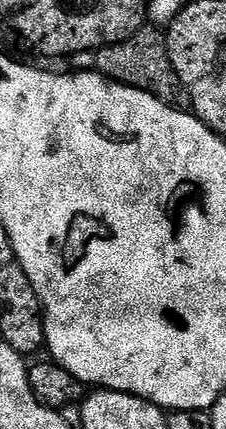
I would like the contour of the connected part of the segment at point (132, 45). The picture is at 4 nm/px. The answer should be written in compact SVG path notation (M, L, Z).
M143 30L137 32L132 38L128 38L119 44L110 44L107 48L100 48L93 53L93 67L109 80L115 80L117 84L123 84L129 88L140 90L144 94L152 94L160 102L164 102L173 108L185 109L188 97L180 78L170 61L170 55L166 49L166 41L163 33Z

